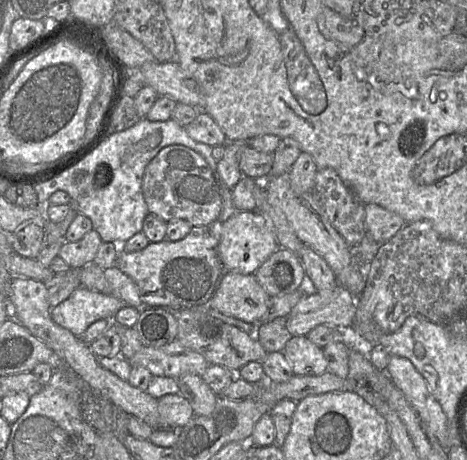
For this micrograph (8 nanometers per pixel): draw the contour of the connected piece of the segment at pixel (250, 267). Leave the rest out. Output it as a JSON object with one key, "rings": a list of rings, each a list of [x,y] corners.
{"rings":[[[237,211],[218,230],[218,256],[226,271],[253,274],[278,248],[275,232],[268,219],[259,211]]]}

